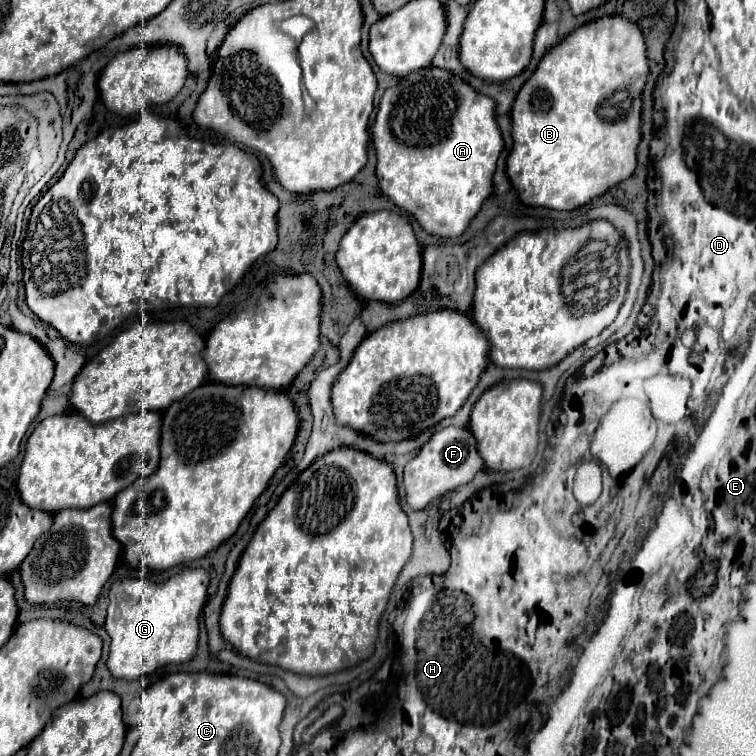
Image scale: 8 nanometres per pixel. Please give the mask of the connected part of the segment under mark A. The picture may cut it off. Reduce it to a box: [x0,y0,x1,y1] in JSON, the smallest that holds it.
[373,66,503,238]

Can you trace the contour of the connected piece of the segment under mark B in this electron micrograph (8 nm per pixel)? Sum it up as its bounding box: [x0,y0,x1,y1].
[507,16,649,210]

